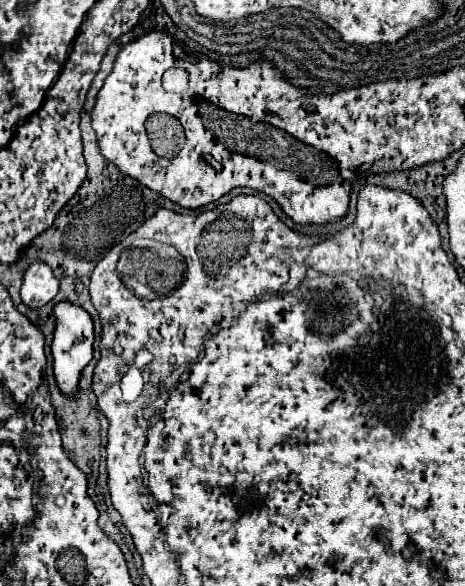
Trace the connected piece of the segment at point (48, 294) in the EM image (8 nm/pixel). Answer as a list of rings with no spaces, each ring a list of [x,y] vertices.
[[[43,260],[31,262],[23,274],[23,286],[21,286],[23,302],[31,308],[41,308],[55,298],[57,290],[59,282],[53,276],[53,270],[47,268]]]

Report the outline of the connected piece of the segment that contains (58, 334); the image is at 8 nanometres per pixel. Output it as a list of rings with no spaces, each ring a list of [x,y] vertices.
[[[69,300],[55,304],[53,316],[55,316],[55,322],[57,322],[55,334],[53,334],[53,344],[51,344],[51,352],[53,352],[53,360],[55,360],[55,364],[53,364],[55,380],[61,388],[61,392],[71,396],[77,388],[77,380],[79,380],[83,368],[93,358],[93,318],[83,306],[73,304]]]

